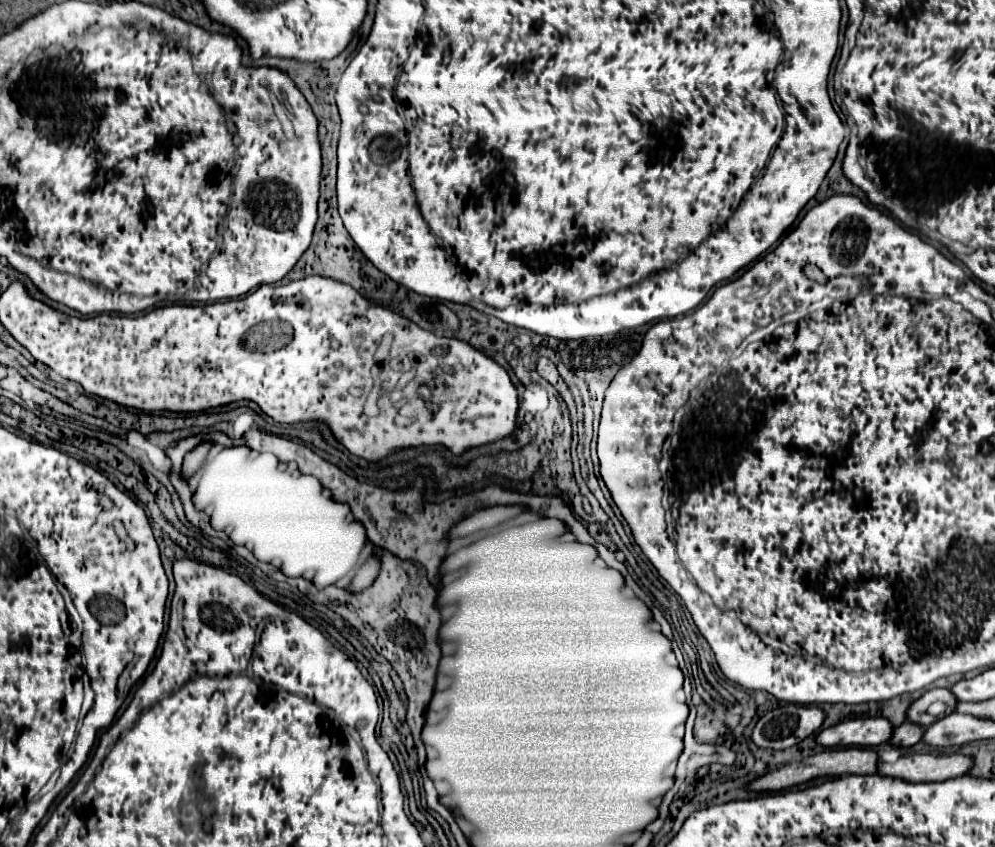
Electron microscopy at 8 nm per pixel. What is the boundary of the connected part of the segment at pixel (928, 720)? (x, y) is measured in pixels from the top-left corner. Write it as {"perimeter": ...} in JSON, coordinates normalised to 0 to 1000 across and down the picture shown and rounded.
{"perimeter":[[[934,813],[922,828],[916,830],[916,835],[912,837],[912,851],[920,854],[920,856],[926,856],[926,858],[932,858],[932,856],[940,854],[940,847],[932,842],[932,835],[940,828],[948,828],[952,832],[950,842],[956,842],[960,830],[962,830],[962,825],[958,825],[958,818],[954,813]]]}

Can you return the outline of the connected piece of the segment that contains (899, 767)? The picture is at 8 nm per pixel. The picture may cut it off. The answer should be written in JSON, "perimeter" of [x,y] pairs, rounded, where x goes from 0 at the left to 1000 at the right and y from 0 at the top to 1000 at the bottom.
{"perimeter":[[[922,889],[904,894],[902,901],[881,901],[881,913],[889,917],[902,917],[914,924],[922,922],[950,922],[956,917],[970,915],[974,910],[974,896],[970,891],[938,894],[934,889]]]}

